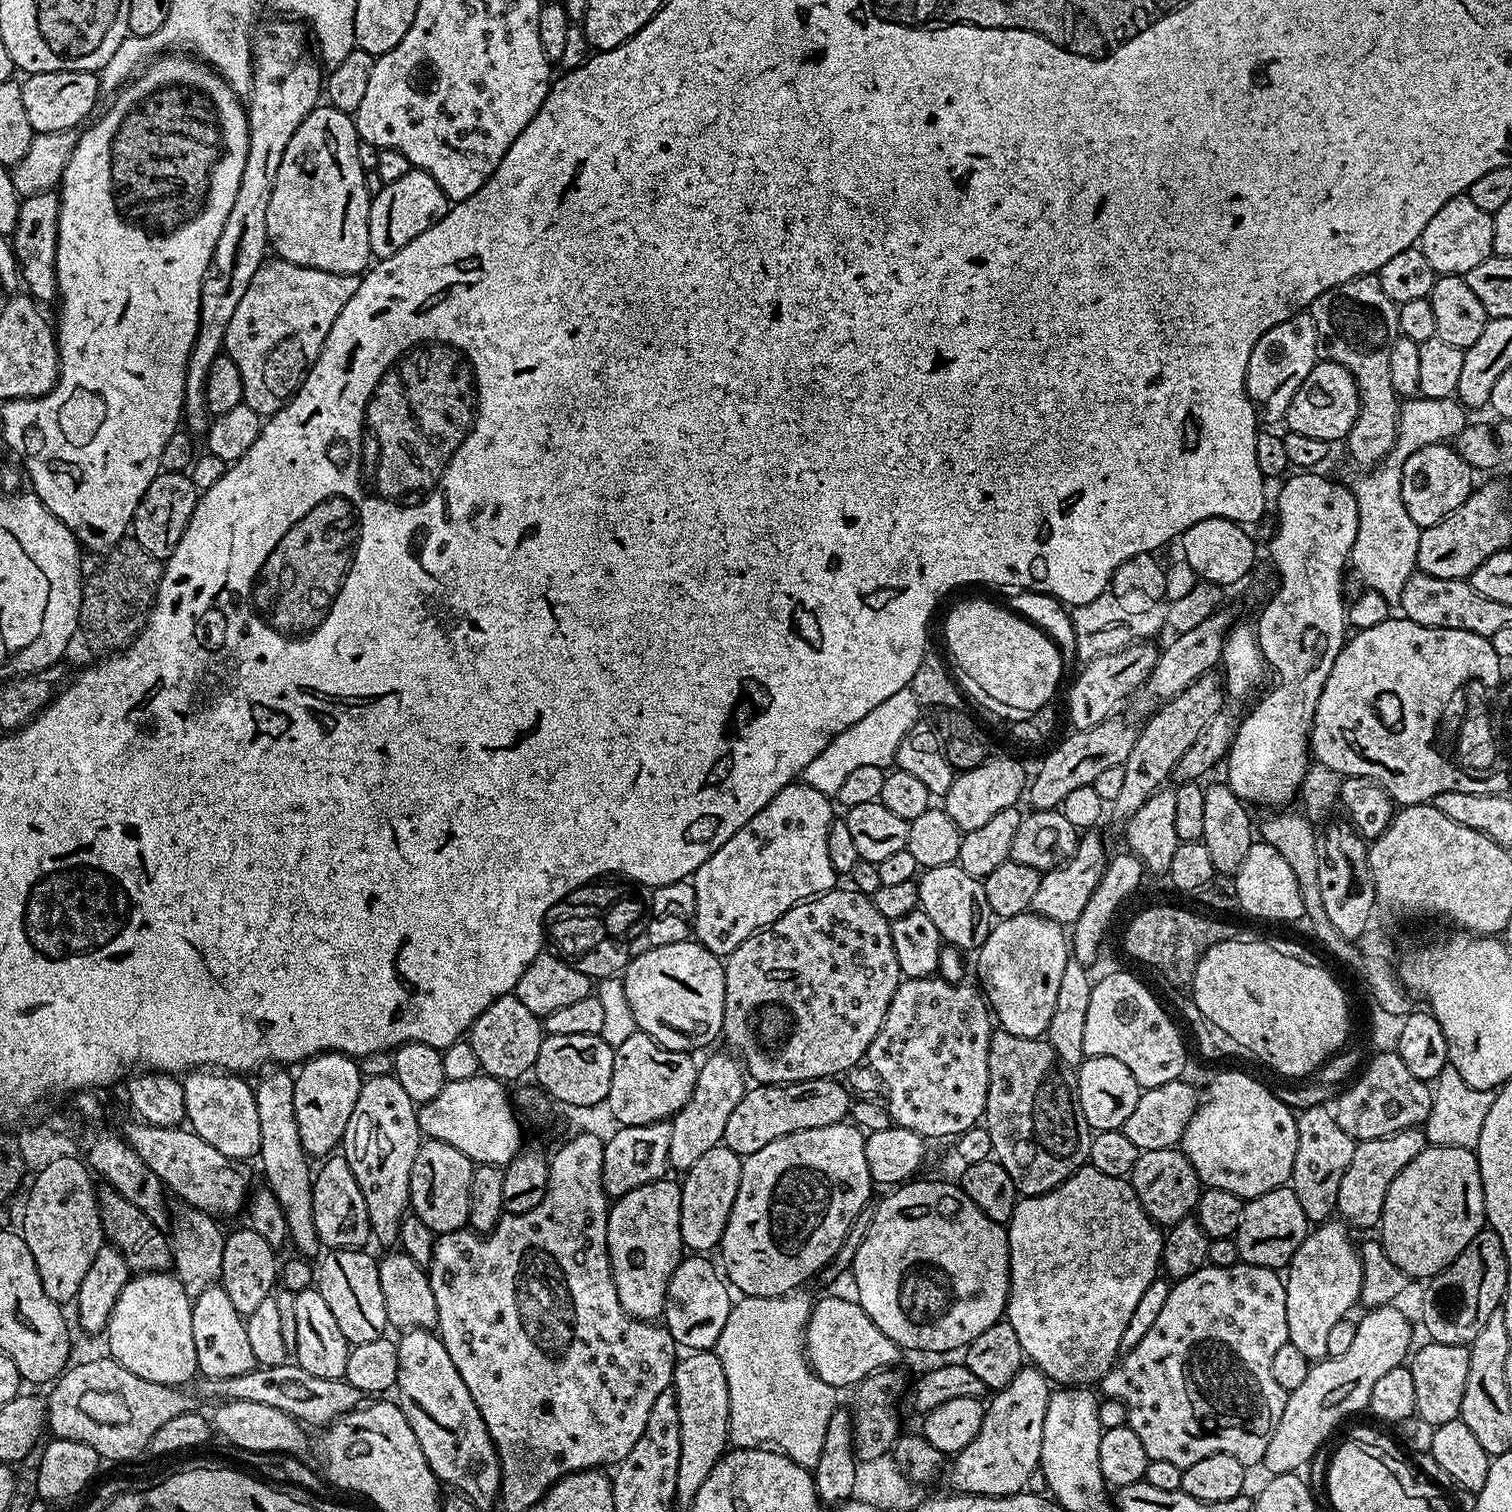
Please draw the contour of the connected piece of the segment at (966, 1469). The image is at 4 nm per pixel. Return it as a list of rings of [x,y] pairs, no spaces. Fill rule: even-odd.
[[[1024,1366],[1021,1367],[1020,1373],[1012,1379],[1012,1381],[1005,1387],[999,1389],[995,1393],[996,1396],[992,1401],[987,1401],[984,1417],[982,1418],[982,1426],[978,1430],[978,1434],[962,1449],[961,1452],[955,1453],[953,1462],[950,1464],[950,1472],[952,1468],[952,1488],[957,1492],[969,1492],[970,1494],[986,1494],[987,1496],[1009,1496],[1015,1492],[1023,1492],[1027,1486],[1027,1478],[1030,1474],[1034,1473],[1040,1466],[1040,1451],[1042,1450],[1042,1434],[1043,1434],[1043,1423],[1046,1417],[1046,1406],[1048,1395],[1050,1393],[1050,1381],[1039,1368],[1035,1366]]]

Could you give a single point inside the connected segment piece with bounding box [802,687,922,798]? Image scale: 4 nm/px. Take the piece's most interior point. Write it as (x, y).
(873, 741)

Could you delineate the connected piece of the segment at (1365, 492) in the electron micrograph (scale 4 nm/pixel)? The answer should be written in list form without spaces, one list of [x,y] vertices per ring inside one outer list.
[[[1415,396],[1401,403],[1399,433],[1394,446],[1379,464],[1362,475],[1352,489],[1358,502],[1359,528],[1355,535],[1350,557],[1351,567],[1369,590],[1374,590],[1387,600],[1390,606],[1399,605],[1402,589],[1416,570],[1418,542],[1421,528],[1406,511],[1402,500],[1402,468],[1406,459],[1423,446],[1453,441],[1468,423],[1467,409],[1455,397],[1426,399]]]

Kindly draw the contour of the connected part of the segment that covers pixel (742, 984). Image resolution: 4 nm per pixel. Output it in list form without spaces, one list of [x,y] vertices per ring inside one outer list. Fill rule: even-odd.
[[[837,886],[831,892],[822,896],[814,896],[796,904],[786,914],[782,914],[768,928],[762,928],[742,946],[738,946],[724,960],[724,981],[726,982],[726,998],[724,999],[724,1030],[722,1040],[729,1044],[727,1047],[738,1057],[745,1073],[753,1076],[756,1084],[793,1084],[795,1080],[823,1080],[836,1078],[848,1069],[859,1065],[867,1057],[870,1042],[878,1038],[878,1030],[882,1030],[884,1019],[888,1013],[890,1002],[901,982],[898,957],[894,954],[894,938],[890,921],[878,914],[878,906],[870,896],[853,890],[851,887]]]

